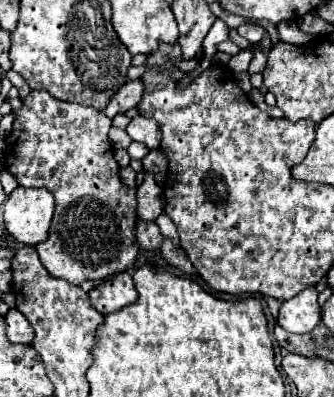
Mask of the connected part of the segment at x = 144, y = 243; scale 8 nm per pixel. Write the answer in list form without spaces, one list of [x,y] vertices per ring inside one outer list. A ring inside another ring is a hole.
[[[138,220],[138,224],[136,224],[136,240],[138,240],[140,248],[144,248],[144,250],[156,250],[156,248],[160,248],[162,234],[160,234],[156,222]]]

